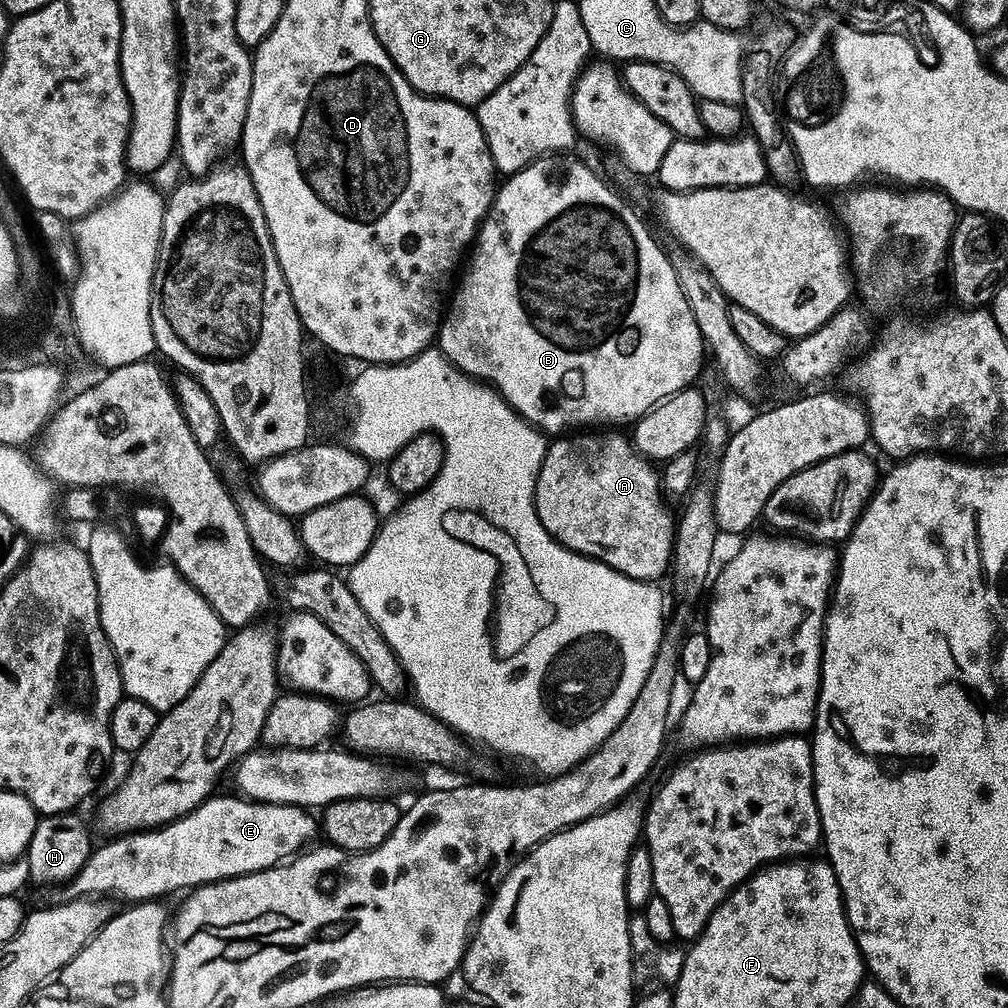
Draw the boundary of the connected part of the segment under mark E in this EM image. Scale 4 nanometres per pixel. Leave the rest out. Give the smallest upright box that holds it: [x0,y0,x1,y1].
[67,794,318,902]

